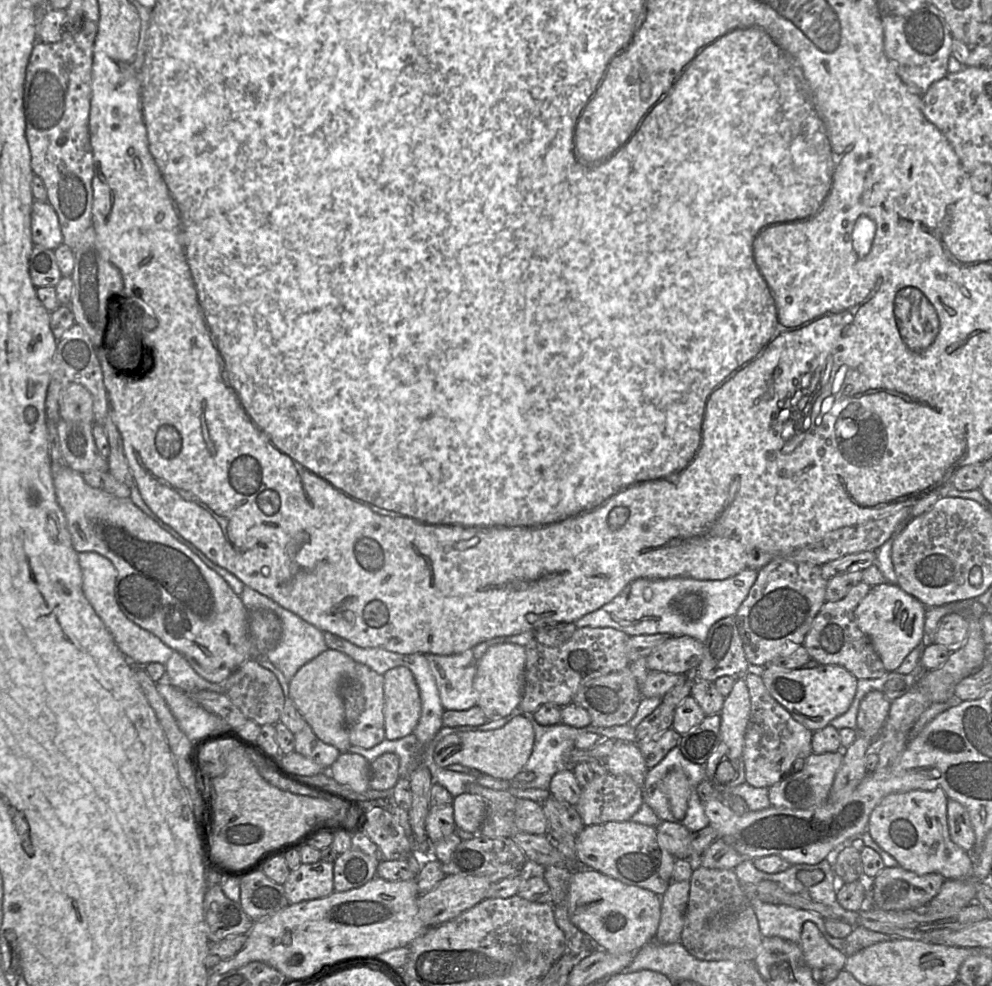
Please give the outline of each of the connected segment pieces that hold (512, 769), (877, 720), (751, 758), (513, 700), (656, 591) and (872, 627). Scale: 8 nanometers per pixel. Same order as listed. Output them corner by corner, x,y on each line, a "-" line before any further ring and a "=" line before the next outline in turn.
524,715
513,717
504,726
487,731
459,731
445,736
435,747
434,761
440,767
461,764
503,780
512,780
522,771
534,746
534,729
=
873,690
861,700
856,730
860,735
877,737
888,717
891,701
883,692
=
757,669
744,676
751,711
745,732
742,760
745,782
753,787
769,788
796,769
803,768
804,760
812,753
813,732
797,722
768,692
=
518,644
493,645
482,655
477,665
473,688
477,698
476,705
483,710
487,720
508,716
519,706
524,687
525,664
525,648
=
746,568
724,580
638,578
612,601
573,623
577,628
611,627
630,637
648,634
690,636
704,644
710,628
717,621
736,615
757,576
758,570
=
883,583
883,584
878,584
873,587
871,587
870,591
868,594
860,601
858,604
856,610
855,610
855,619
858,624
858,627
860,630
866,634
870,640
872,641
872,644
878,653
879,657
881,658
884,667
888,672
893,672
895,671
903,662
905,657
915,648
918,646
923,646
922,645
922,638
924,634
924,624
925,624
925,618
926,618
926,611
927,607
921,603
919,600
917,600
915,597
911,596
908,594
906,591
904,591
898,584
889,584
889,583

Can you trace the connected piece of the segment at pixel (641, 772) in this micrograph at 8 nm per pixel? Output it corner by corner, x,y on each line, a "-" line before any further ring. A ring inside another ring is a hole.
616,741
605,760
609,773
628,775
643,787
648,768
635,742

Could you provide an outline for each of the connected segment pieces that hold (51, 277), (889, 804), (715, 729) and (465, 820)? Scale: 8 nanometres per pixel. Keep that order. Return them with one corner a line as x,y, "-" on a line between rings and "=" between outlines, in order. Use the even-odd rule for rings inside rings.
33,245
29,257
29,274
36,288
40,286
55,287
62,275
54,250
40,245
=
941,788
890,793
873,809
867,831
902,868
918,875
940,873
946,880
972,878
971,854
950,838
947,820
949,798
=
706,715
703,721
682,735
677,746
690,762
704,765
720,740
721,717
=
465,792
454,797
452,805
456,827
477,834
487,813
485,803
478,796

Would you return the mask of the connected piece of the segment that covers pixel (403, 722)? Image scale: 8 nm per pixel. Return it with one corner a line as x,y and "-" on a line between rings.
406,666
386,671
383,678
385,738
397,740
413,733
419,721
419,689

